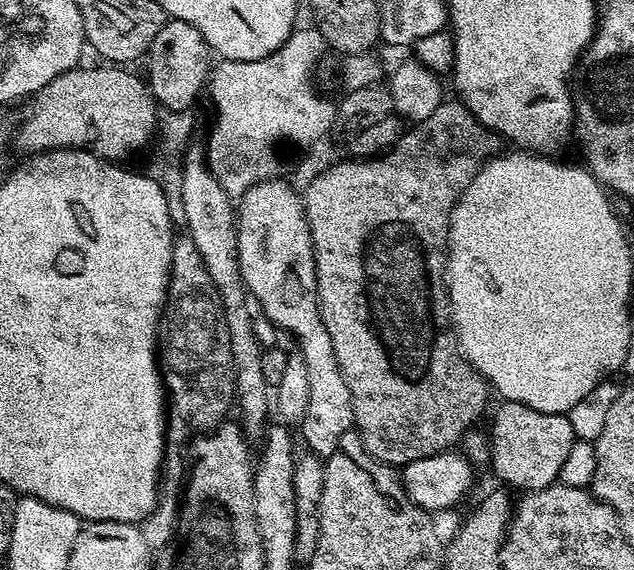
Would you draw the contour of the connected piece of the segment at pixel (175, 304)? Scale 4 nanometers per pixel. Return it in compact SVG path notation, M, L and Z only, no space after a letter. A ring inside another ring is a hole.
M186 237L176 238L171 244L171 277L167 280L167 301L159 317L157 332L157 362L161 368L161 378L169 396L169 422L165 427L168 444L179 447L196 435L205 435L215 430L228 418L227 410L232 410L236 402L235 367L233 353L230 352L229 333L219 293L213 283L197 245Z

